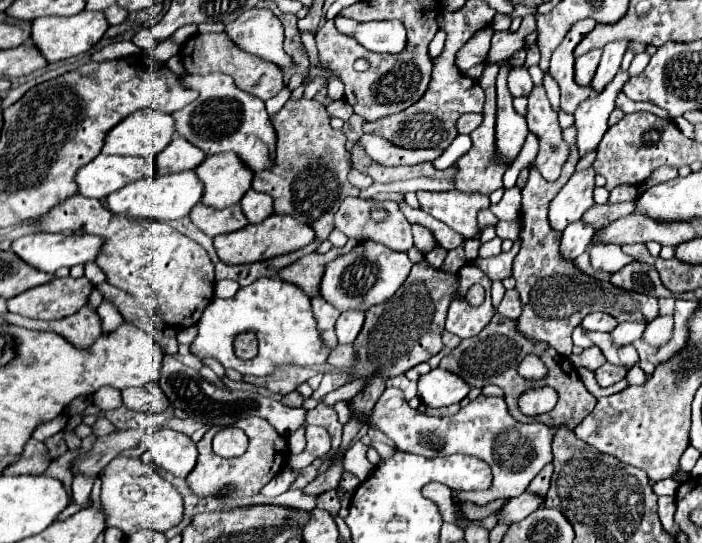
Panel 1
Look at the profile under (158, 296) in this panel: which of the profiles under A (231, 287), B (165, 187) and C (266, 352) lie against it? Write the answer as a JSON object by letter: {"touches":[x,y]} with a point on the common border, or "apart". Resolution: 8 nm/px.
{"A":{"touches":[214,289]},"B":{"touches":[109,209]},"C":{"touches":[203,310]}}

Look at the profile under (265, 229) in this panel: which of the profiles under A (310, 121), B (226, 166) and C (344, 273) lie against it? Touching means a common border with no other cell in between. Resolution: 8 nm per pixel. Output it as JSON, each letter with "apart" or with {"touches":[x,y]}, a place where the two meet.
{"A":{"touches":[299,221]},"B":"apart","C":"apart"}

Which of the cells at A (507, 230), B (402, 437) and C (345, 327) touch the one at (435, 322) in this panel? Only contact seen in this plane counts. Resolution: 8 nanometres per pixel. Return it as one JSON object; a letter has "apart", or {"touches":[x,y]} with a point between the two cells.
{"A":"apart","B":{"touches":[378,399]},"C":{"touches":[361,328]}}

